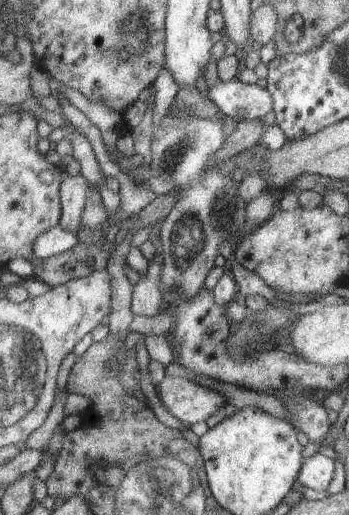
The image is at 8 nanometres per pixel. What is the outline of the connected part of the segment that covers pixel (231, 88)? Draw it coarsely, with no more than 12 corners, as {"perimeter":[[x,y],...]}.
{"perimeter":[[240,80],[208,87],[226,117],[260,120],[273,109],[270,92]]}

